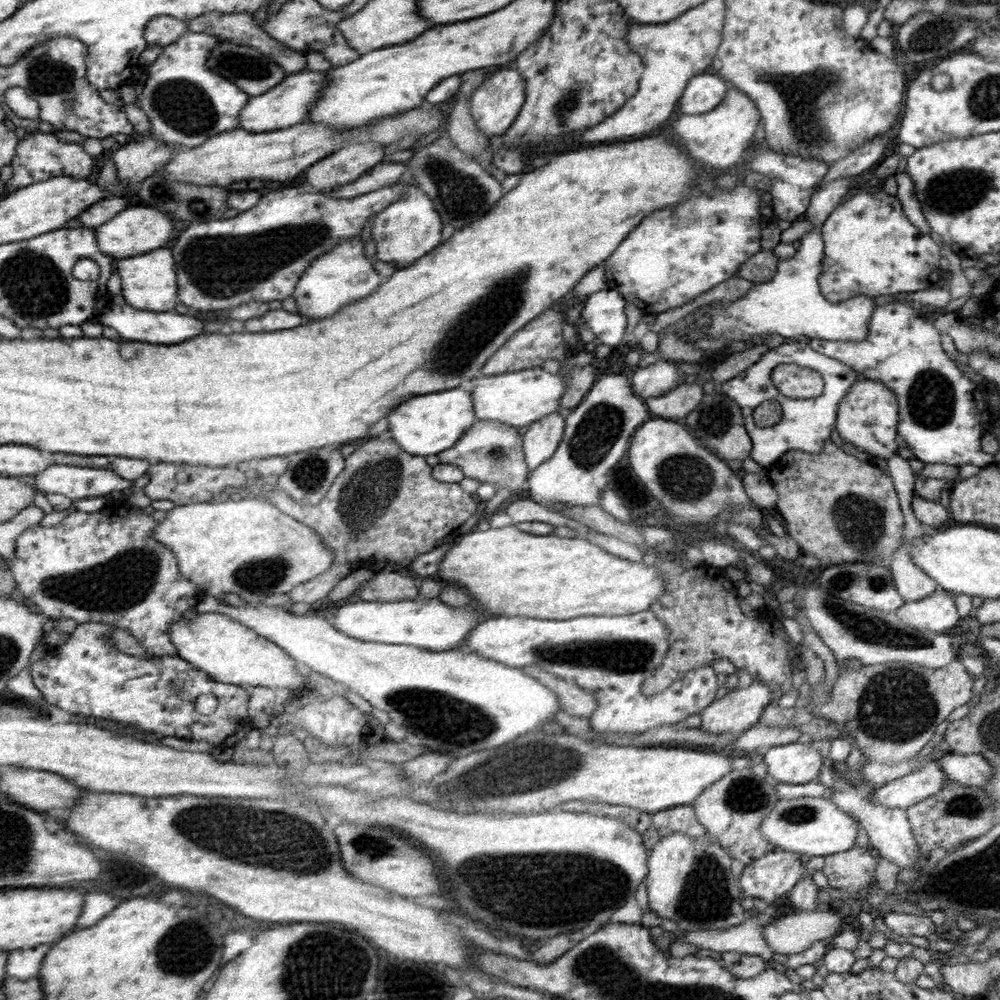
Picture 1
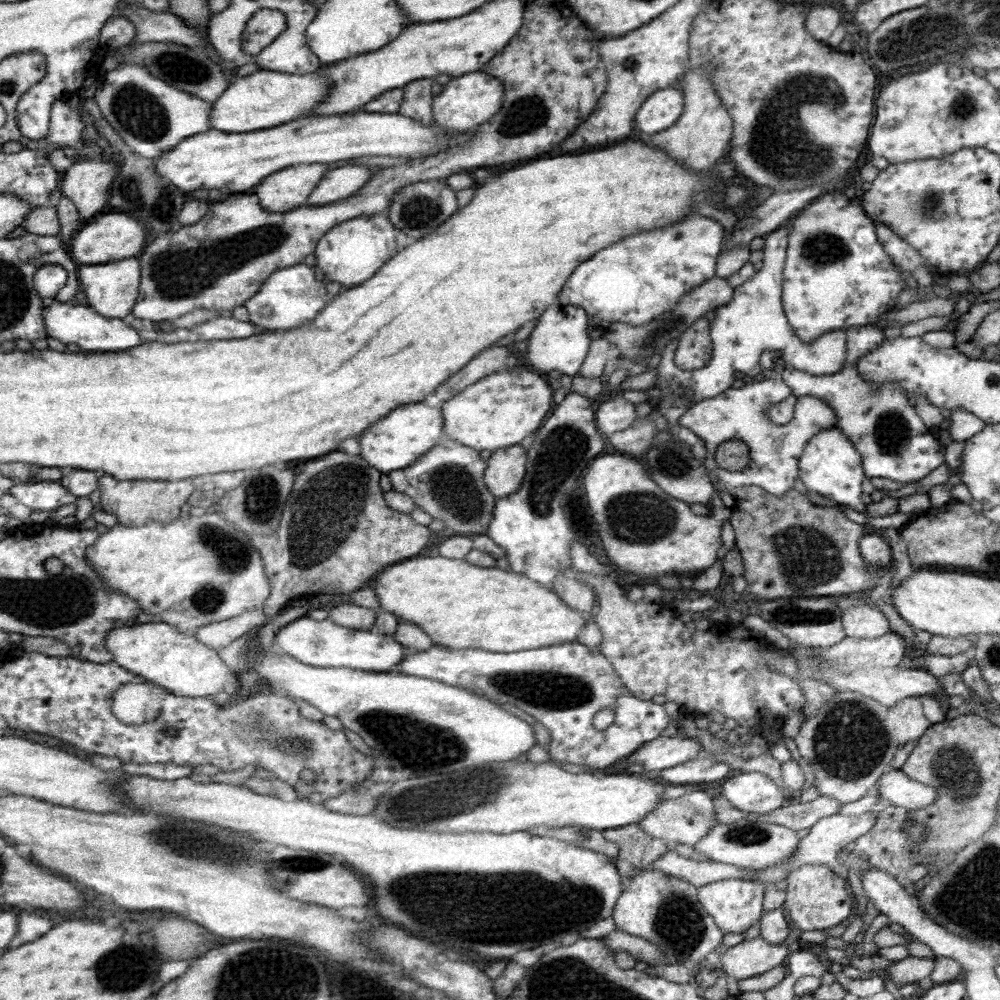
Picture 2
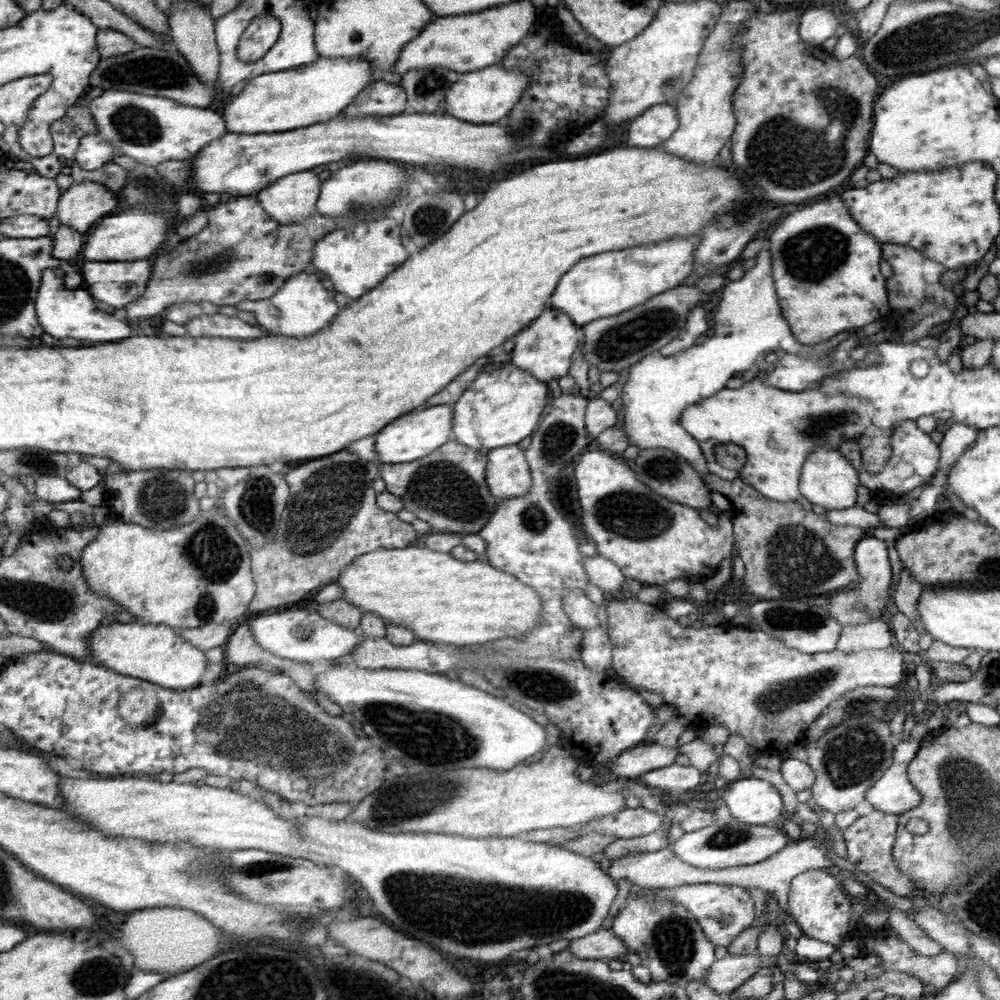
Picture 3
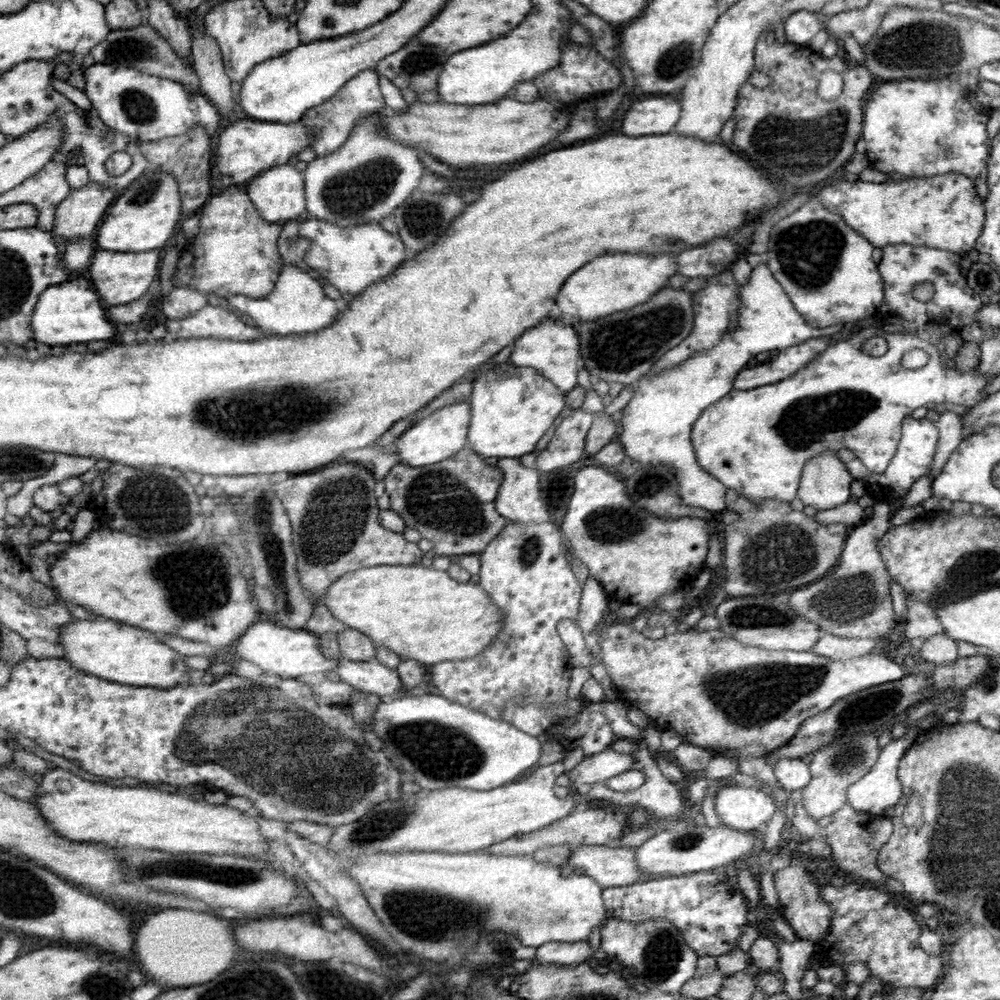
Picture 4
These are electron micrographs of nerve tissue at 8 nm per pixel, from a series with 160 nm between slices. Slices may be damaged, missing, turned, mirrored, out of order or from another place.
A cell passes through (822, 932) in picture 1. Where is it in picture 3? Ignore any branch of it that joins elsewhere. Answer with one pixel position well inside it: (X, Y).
(726, 976)

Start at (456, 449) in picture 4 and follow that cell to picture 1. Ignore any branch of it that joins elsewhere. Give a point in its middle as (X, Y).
(431, 424)

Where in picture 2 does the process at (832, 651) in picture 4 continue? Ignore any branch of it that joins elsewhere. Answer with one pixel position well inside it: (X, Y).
(860, 622)

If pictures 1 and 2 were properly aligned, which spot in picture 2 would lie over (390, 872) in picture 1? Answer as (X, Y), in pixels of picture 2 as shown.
(350, 888)

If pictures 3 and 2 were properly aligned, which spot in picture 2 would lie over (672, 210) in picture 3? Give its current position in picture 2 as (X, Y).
(679, 203)

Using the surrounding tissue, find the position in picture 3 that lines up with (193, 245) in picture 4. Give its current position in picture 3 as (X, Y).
(193, 252)

